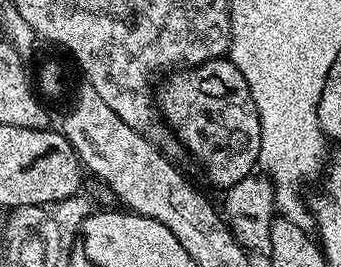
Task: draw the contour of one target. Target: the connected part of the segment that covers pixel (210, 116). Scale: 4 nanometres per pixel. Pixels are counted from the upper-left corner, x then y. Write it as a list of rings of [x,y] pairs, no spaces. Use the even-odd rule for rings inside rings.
[[[222,56],[178,69],[173,76],[173,82],[159,94],[159,113],[165,125],[215,185],[228,188],[239,184],[254,173],[261,147],[259,112],[243,72]]]

